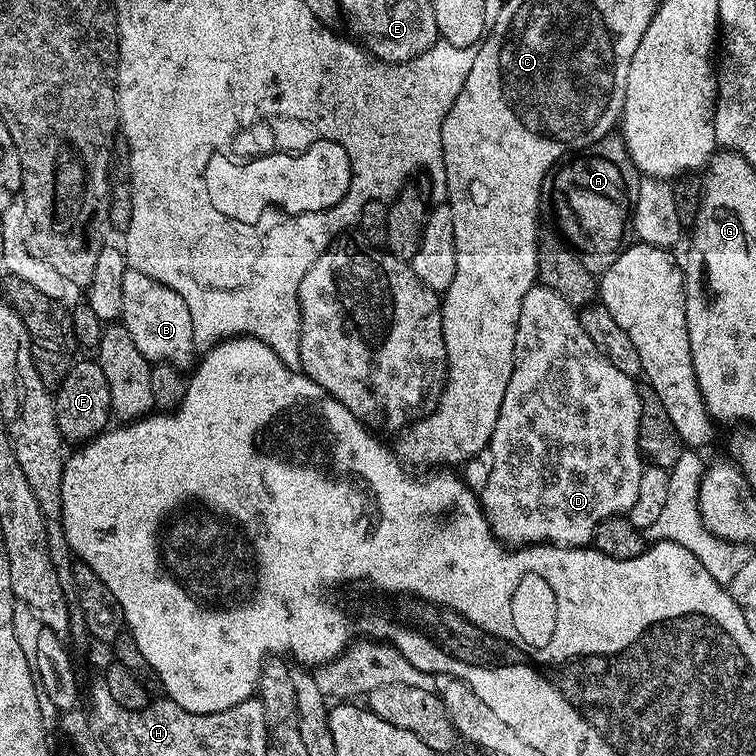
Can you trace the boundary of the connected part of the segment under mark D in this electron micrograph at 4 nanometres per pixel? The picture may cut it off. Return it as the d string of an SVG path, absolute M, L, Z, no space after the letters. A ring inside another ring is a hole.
M537 286L529 290L526 298L522 300L522 314L518 314L518 326L516 327L516 337L514 338L514 370L510 374L510 386L506 386L506 398L502 398L502 410L498 414L498 422L494 426L494 434L492 435L492 443L490 451L494 458L494 470L490 474L490 482L486 482L486 486L479 493L480 503L483 507L484 514L488 518L489 524L493 525L495 531L502 537L503 543L508 546L527 546L529 544L556 544L559 548L582 548L593 543L596 535L596 527L606 518L611 516L623 516L628 513L630 506L634 506L634 498L638 498L638 482L640 481L640 473L642 471L642 457L640 455L640 447L638 446L638 422L640 421L640 389L637 381L631 376L622 374L622 370L618 370L618 366L614 366L601 352L600 347L590 338L590 334L586 334L586 330L582 326L577 309L566 302L566 298L562 298L562 294L558 294L554 290Z

